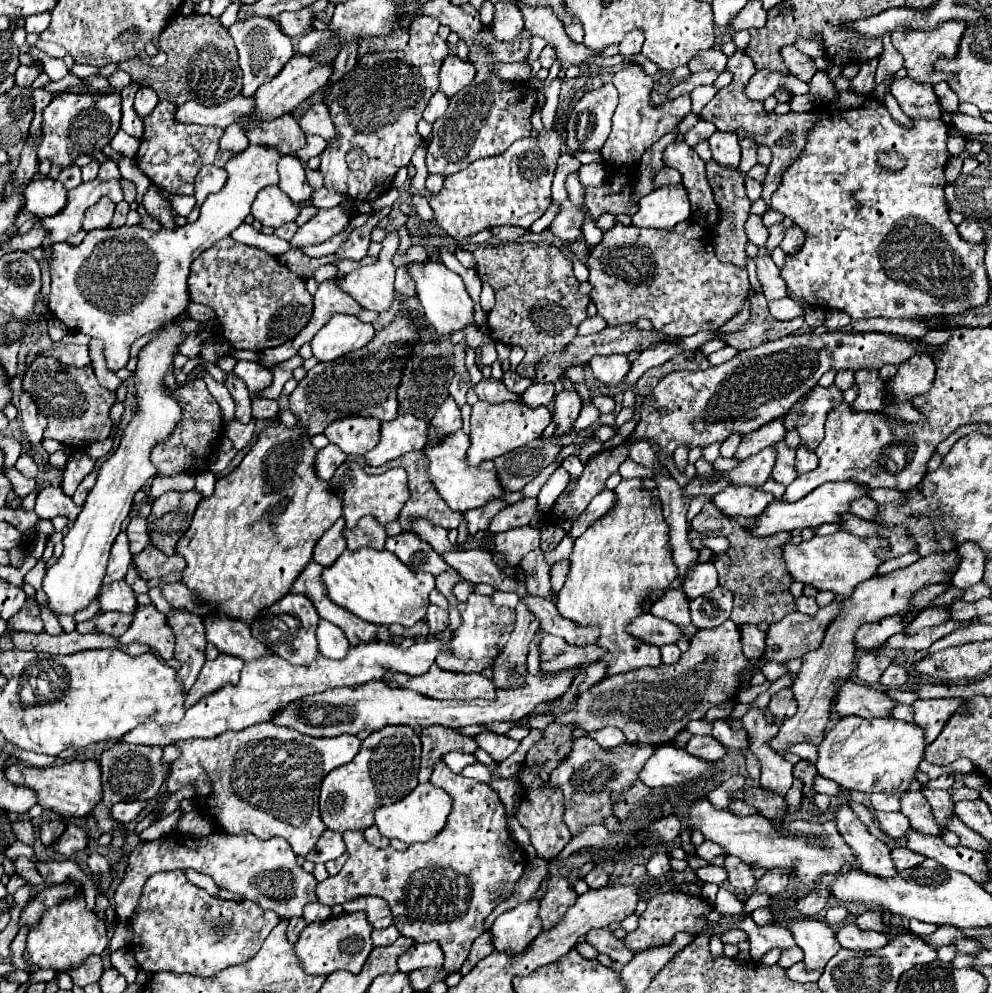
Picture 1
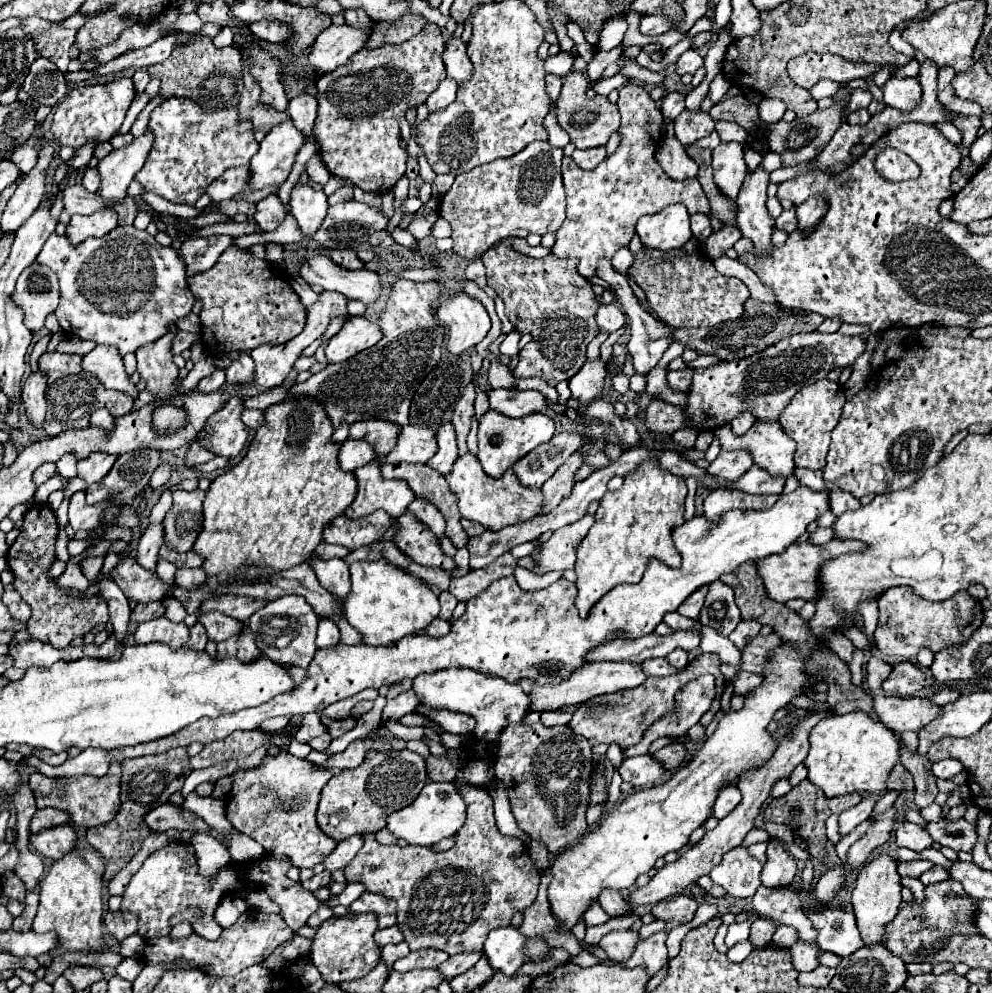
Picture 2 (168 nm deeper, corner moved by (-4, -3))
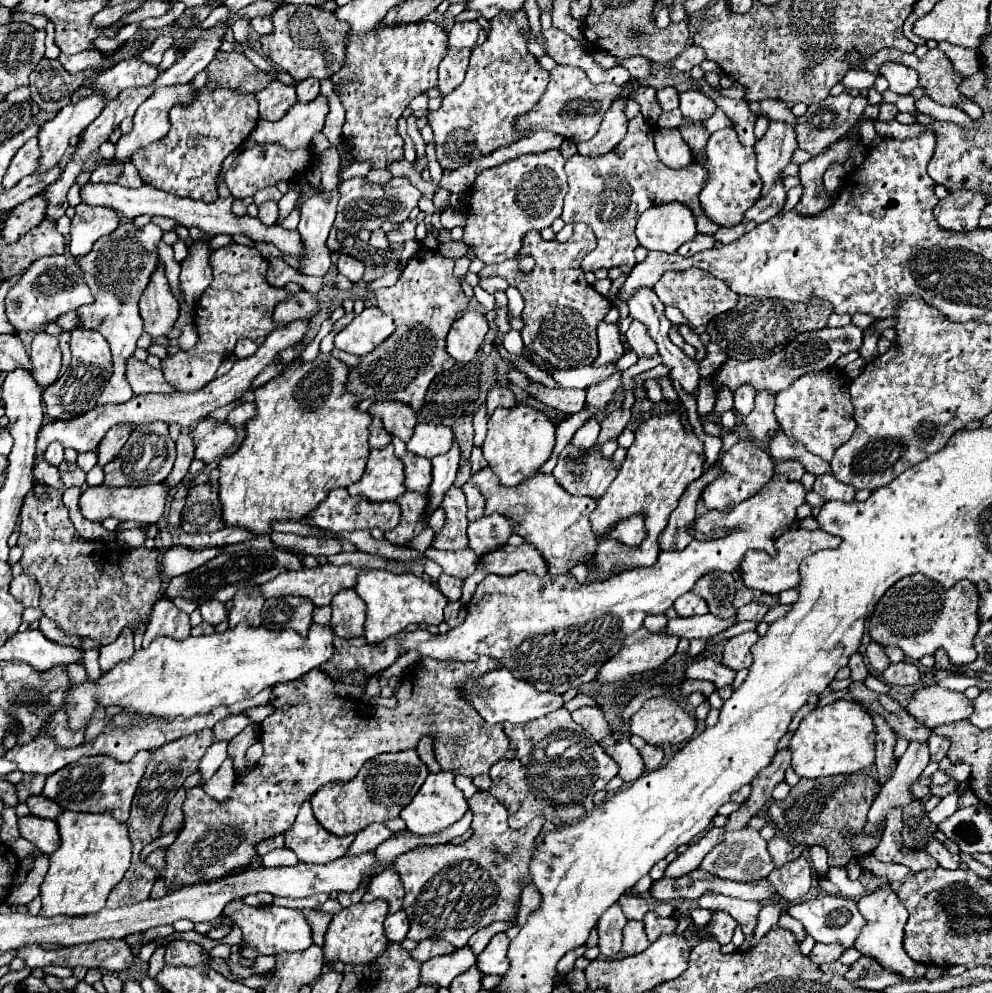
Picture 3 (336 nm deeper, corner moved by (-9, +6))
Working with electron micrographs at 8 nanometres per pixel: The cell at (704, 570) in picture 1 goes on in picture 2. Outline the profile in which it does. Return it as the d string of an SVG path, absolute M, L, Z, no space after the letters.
M702 587L702 591L694 591L694 595L690 595L690 599L686 599L686 603L682 603L682 607L678 607L678 613L684 617L690 617L690 619L696 619L702 609L704 597L706 597L706 587Z

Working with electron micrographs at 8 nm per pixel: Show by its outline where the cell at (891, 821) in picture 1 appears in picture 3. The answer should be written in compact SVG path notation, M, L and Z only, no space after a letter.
M927 838L925 840L925 850L939 862L941 868L945 870L955 870L959 868L961 860L959 860L959 854L951 854L937 838Z

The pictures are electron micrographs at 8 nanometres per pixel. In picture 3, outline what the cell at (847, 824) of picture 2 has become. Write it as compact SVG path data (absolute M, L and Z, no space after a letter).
M867 710L867 714L873 716L875 728L877 728L877 738L875 738L875 748L877 748L877 758L875 758L875 766L877 766L877 774L879 774L879 784L883 784L887 780L887 774L891 770L891 762L893 762L893 746L895 746L895 734L891 730L891 726L885 722L883 716L879 716L873 710Z

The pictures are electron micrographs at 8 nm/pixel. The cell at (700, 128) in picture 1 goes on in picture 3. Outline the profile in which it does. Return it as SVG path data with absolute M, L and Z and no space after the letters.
M683 90L679 94L679 110L683 112L685 118L691 120L705 120L715 112L715 102L705 96L701 90Z

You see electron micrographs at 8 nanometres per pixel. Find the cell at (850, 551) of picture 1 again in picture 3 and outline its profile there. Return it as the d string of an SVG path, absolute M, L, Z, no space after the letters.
M795 528L795 530L785 532L783 536L779 536L775 540L775 550L777 550L775 556L771 556L767 552L751 550L751 552L747 552L743 556L743 562L741 562L737 572L739 572L741 582L747 582L747 588L753 588L753 590L777 596L783 590L799 586L799 564L801 564L801 560L805 556L809 556L813 552L819 552L819 550L825 550L825 548L837 548L837 546L839 546L839 538L827 534L825 530L811 532L811 530Z

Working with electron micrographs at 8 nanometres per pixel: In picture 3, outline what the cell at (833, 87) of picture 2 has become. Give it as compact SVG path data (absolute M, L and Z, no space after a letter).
M855 68L855 70L849 70L849 72L845 74L845 78L843 78L841 84L845 84L847 90L859 90L859 92L861 92L861 90L871 88L871 86L875 84L875 78L877 78L877 74L871 74L871 72L867 72L867 70Z

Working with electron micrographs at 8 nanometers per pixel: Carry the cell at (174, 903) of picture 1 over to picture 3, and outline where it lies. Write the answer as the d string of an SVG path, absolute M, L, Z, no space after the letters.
M235 900L229 904L229 910L235 910L233 922L239 924L245 946L259 950L259 954L277 954L277 952L297 952L307 950L313 944L311 926L301 910L281 908L281 906L249 906L243 900Z

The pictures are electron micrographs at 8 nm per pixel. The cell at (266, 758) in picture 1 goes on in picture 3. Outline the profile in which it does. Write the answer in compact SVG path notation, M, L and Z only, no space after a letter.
M305 802L297 814L295 826L285 832L285 844L291 848L301 862L309 864L323 864L331 862L333 858L341 858L347 854L353 836L335 836L329 834L311 812L311 804Z

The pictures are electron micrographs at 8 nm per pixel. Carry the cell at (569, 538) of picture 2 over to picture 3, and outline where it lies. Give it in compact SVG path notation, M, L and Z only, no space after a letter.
M505 544L503 548L493 550L491 554L485 554L479 560L477 570L485 574L499 574L499 576L511 576L521 570L531 572L539 578L547 574L547 566L543 564L541 554L529 544L521 544L521 546Z

